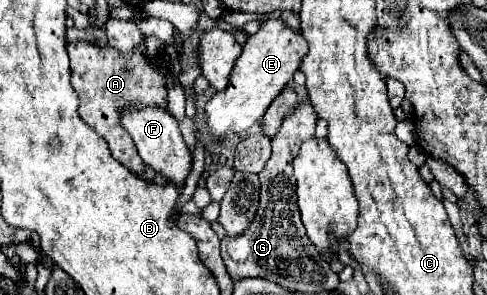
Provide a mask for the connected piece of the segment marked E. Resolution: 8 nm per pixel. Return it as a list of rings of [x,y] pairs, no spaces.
[[[267,19],[255,35],[247,37],[243,53],[235,61],[225,91],[215,93],[205,105],[205,123],[215,141],[249,131],[253,125],[263,123],[263,115],[283,87],[293,79],[299,59],[307,53],[305,39],[283,25],[281,19]]]

